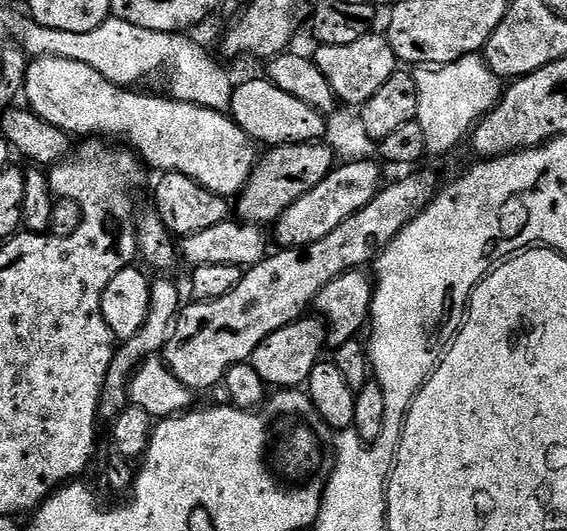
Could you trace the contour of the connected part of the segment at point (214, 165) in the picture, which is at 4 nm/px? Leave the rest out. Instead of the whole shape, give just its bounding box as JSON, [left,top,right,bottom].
[23,56,259,198]

